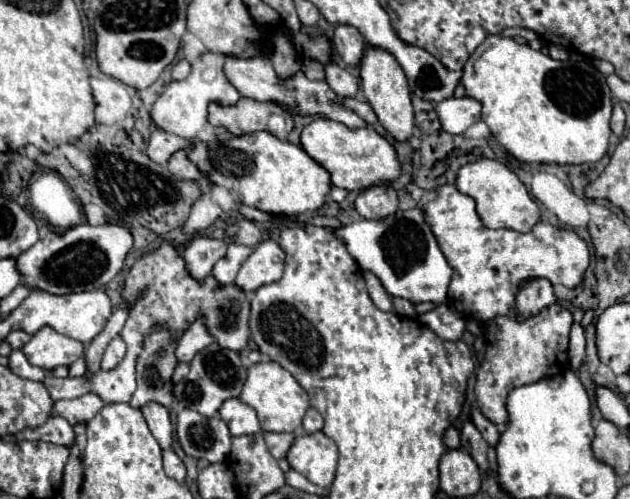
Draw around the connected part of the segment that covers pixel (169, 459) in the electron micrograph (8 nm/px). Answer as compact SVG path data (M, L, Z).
M164 450L162 454L163 470L169 478L175 478L177 482L185 480L185 466L182 460L172 450Z

